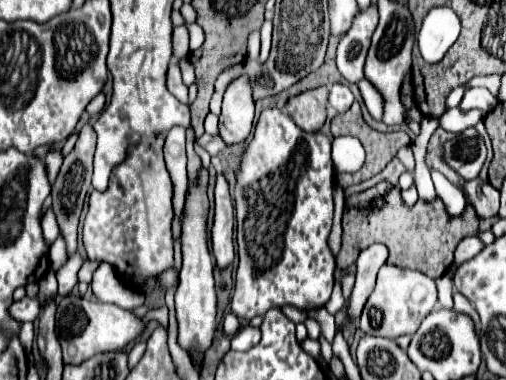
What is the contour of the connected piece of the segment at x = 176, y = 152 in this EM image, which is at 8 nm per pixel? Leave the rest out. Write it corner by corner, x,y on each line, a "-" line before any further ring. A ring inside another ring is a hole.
171,128
167,134
165,146
163,146
163,156
167,164
167,172
171,176
173,186
177,192
173,194
173,204
175,204
175,218
173,218
173,240
179,238
181,224
179,224
179,214
185,204
185,192
187,192
187,156
185,156
185,128

